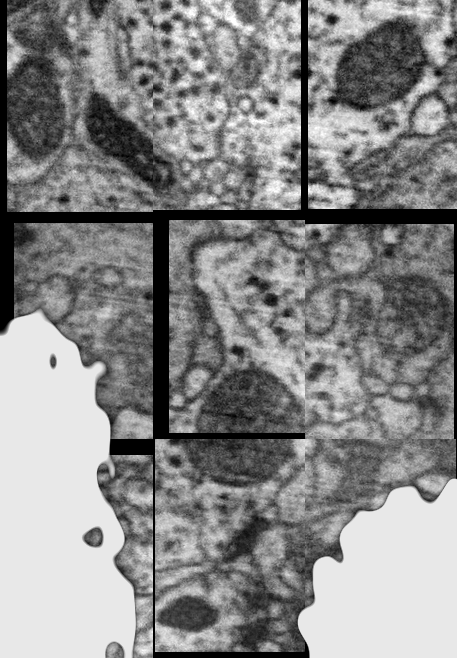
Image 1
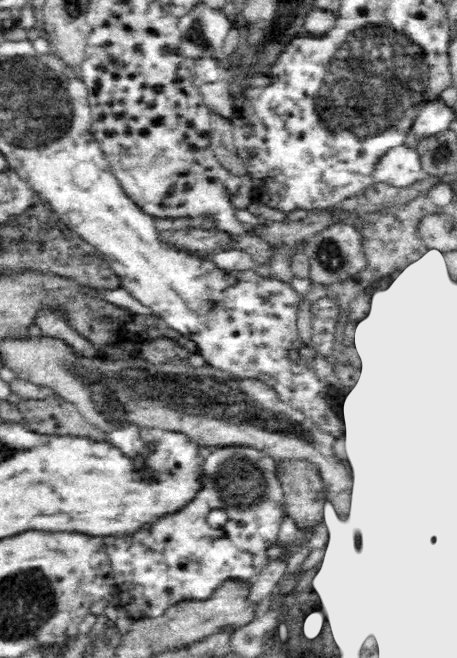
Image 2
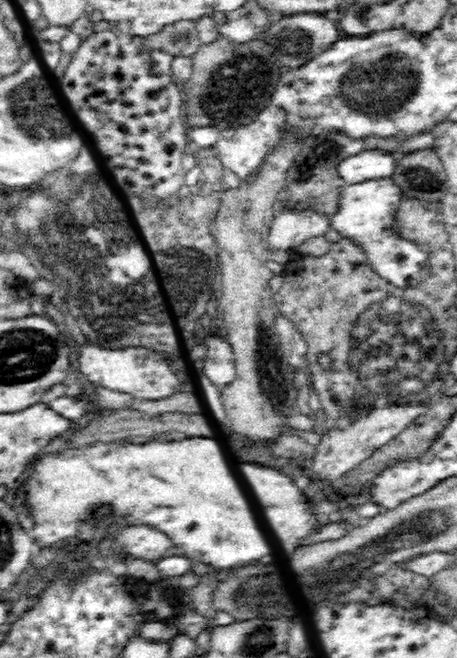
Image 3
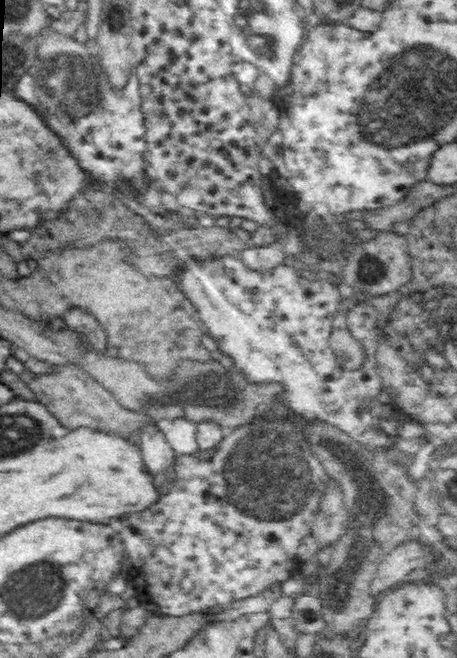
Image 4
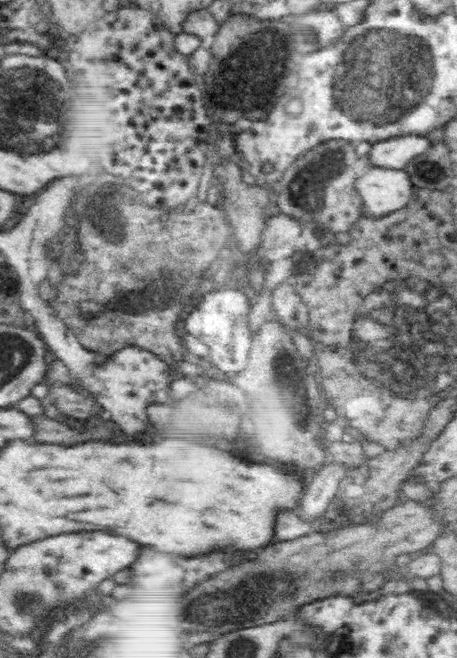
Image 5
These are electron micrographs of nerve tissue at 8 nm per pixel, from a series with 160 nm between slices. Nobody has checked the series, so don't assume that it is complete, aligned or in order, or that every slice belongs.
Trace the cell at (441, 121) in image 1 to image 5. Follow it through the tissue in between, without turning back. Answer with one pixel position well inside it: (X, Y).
(384, 190)

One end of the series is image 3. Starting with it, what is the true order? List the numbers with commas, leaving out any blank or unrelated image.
3, 5, 2, 4, 1

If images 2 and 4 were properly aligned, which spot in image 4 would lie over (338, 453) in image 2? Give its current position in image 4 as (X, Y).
(364, 457)

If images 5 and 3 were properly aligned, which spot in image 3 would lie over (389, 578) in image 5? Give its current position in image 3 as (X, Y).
(373, 585)

